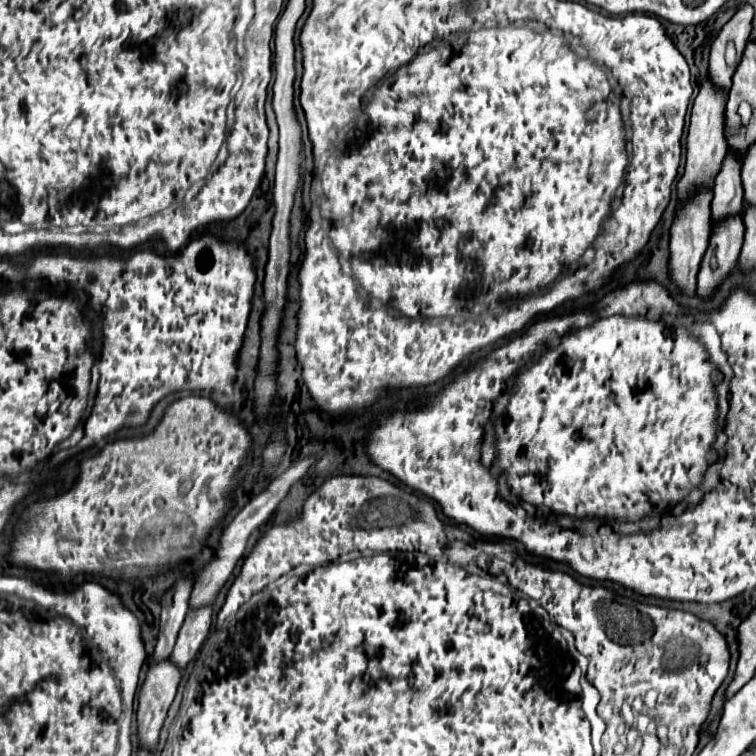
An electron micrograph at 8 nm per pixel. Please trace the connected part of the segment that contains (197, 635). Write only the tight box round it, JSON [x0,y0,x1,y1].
[171,606,211,672]

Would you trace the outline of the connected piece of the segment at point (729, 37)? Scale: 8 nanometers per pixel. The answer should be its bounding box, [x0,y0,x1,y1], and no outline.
[709,4,753,92]

